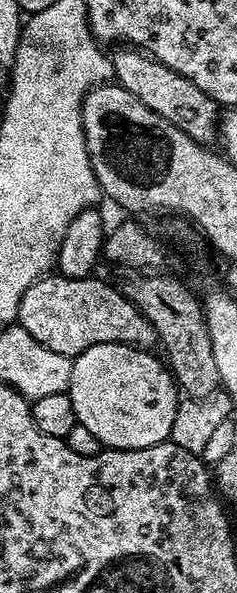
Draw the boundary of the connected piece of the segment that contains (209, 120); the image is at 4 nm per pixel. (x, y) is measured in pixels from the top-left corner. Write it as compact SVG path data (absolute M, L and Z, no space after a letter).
M135 47L116 49L119 50L111 57L115 68L115 81L121 87L125 87L125 91L137 95L137 99L141 99L141 103L145 103L149 111L157 111L161 119L169 119L169 123L181 127L181 131L185 131L185 135L189 135L189 139L193 139L198 145L211 147L216 144L217 122L221 116L221 109L213 98L205 95L201 87L197 87L168 65L162 65L146 52Z

